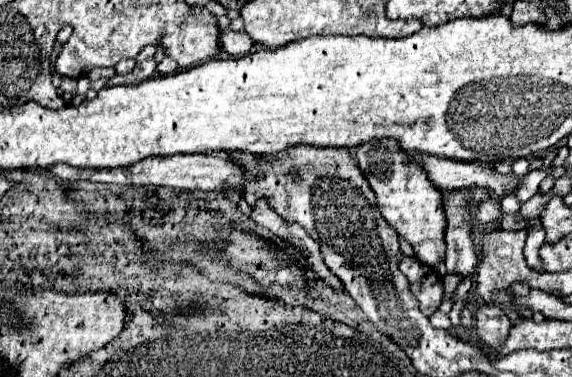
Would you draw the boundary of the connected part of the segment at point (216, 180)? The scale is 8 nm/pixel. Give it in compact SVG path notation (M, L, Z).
M172 154L172 156L158 156L158 158L144 158L142 162L136 162L134 166L120 166L118 170L90 170L90 168L74 168L74 166L52 166L50 174L54 178L60 178L64 182L78 182L78 180L90 180L90 182L104 182L104 184L134 184L134 186L168 186L178 190L222 190L224 184L228 186L240 186L246 184L246 172L238 168L238 164L214 156L214 154Z

